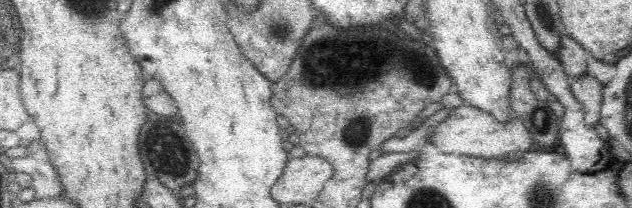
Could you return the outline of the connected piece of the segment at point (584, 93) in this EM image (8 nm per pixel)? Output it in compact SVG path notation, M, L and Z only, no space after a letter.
M586 70L581 77L571 79L570 90L583 106L585 123L594 128L597 122L600 122L603 85L591 77Z

